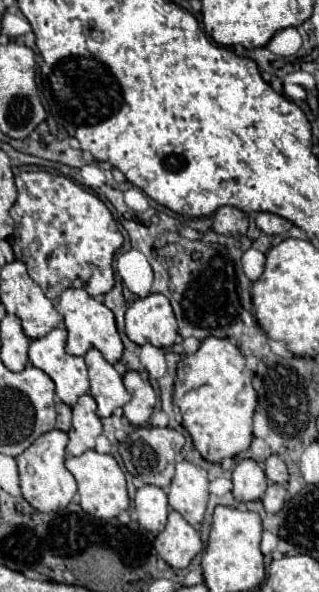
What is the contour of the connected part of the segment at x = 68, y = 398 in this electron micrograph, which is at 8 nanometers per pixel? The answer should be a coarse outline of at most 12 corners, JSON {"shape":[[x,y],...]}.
{"shape":[[66,329],[34,339],[30,363],[66,405],[88,391],[84,357],[64,351]]}

